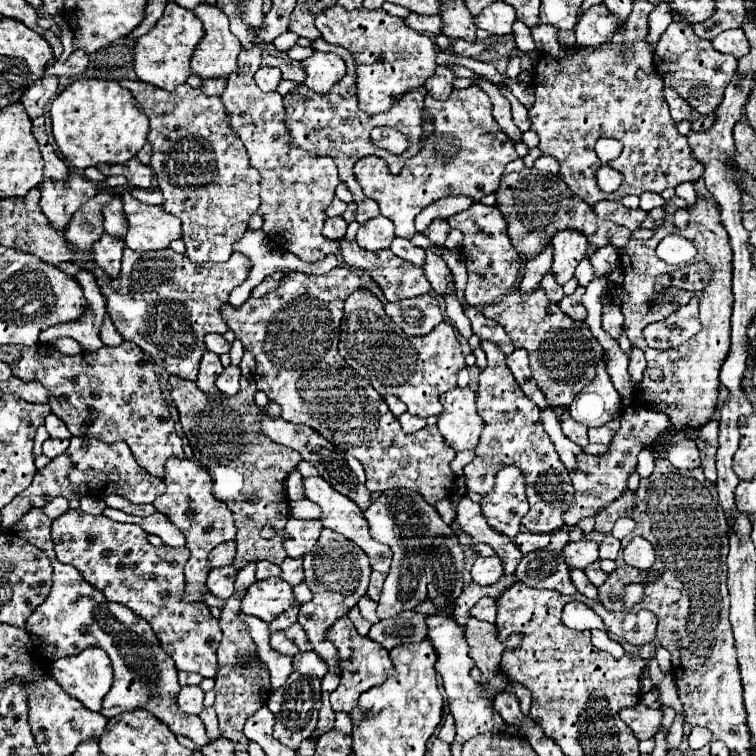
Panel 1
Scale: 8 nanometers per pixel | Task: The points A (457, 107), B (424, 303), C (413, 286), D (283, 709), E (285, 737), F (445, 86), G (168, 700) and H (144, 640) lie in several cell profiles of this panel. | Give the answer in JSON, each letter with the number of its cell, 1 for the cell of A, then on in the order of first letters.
{"A":1,"B":2,"C":3,"D":4,"E":4,"F":5,"G":6,"H":6}

